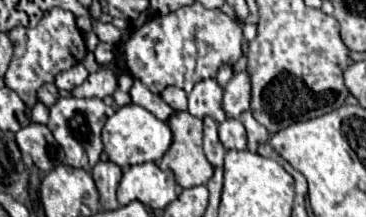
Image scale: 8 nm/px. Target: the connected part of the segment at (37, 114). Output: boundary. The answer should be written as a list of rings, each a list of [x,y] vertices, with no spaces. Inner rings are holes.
[[[37,102],[33,106],[33,110],[31,110],[31,120],[37,122],[37,124],[47,124],[47,120],[49,120],[49,108],[45,104]]]

